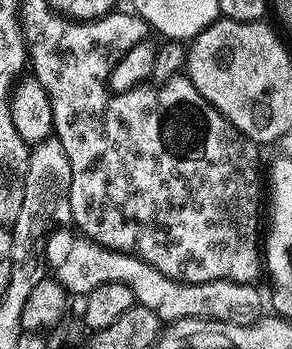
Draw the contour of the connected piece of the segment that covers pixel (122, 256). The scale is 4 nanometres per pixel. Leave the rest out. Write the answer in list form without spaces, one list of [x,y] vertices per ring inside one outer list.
[[[76,236],[76,241],[71,241],[67,245],[67,250],[63,253],[63,258],[59,261],[59,266],[55,269],[55,274],[53,274],[54,280],[57,281],[64,289],[67,290],[68,294],[75,295],[85,295],[89,291],[93,291],[95,287],[101,287],[103,283],[125,283],[129,287],[129,291],[133,291],[136,302],[140,305],[144,305],[147,308],[154,309],[158,313],[159,320],[163,323],[170,323],[172,321],[184,321],[185,319],[197,319],[198,321],[224,321],[230,325],[254,325],[264,316],[265,310],[263,310],[263,305],[265,309],[265,297],[255,290],[256,286],[254,284],[246,285],[245,283],[237,283],[236,281],[210,281],[209,283],[185,283],[184,281],[174,281],[169,279],[165,275],[161,275],[161,271],[157,271],[157,267],[153,267],[149,263],[145,263],[141,258],[136,257],[133,253],[122,253],[120,250],[113,250],[109,247],[101,246],[97,242],[93,242],[87,236]]]

